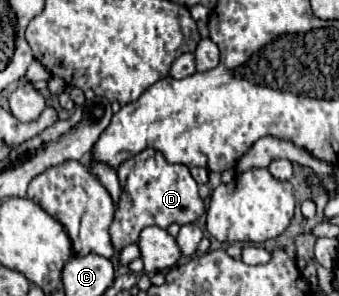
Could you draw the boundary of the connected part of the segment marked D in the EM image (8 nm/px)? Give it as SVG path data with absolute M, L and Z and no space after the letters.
M150 147L134 155L128 165L130 171L122 183L122 201L116 207L114 223L110 225L110 237L116 251L136 243L140 239L140 229L146 229L148 225L162 229L168 229L170 223L186 225L194 223L206 211L204 201L198 195L198 185L186 165L172 165L160 151Z

